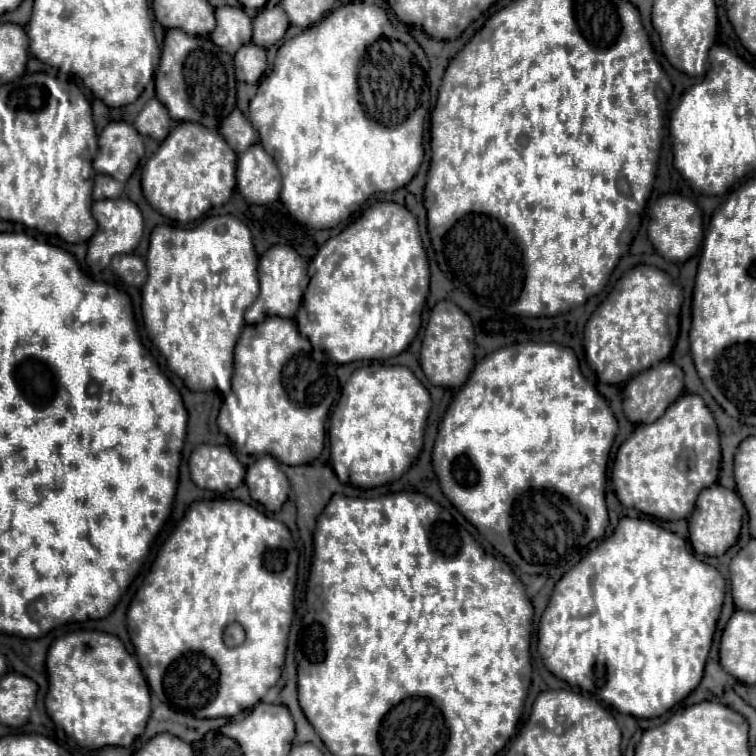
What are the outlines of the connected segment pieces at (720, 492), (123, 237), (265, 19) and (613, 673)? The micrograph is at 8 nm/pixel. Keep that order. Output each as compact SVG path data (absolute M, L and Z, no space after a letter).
M718 483L704 489L698 495L694 513L690 517L690 543L692 543L694 551L698 555L708 555L708 557L724 555L726 549L730 549L740 535L742 515L744 515L744 505L734 489L726 489Z
M114 199L114 201L94 201L92 205L92 213L94 219L98 221L98 231L96 235L88 241L88 255L86 255L86 263L90 267L90 271L96 275L100 271L104 271L114 255L122 255L122 253L132 253L140 239L142 239L142 231L144 231L144 221L142 221L142 213L136 207L136 203L132 203L130 199Z
M280 5L272 9L264 9L254 19L254 39L252 41L258 47L268 49L284 37L288 27L290 27L290 21Z
M624 517L624 519L620 519L618 527L614 529L614 533L608 539L604 539L594 551L590 551L578 565L574 565L568 573L564 573L562 579L556 583L556 587L550 595L548 607L540 619L538 653L542 655L548 671L554 673L558 679L562 679L570 685L578 685L584 691L590 691L592 695L602 699L606 705L614 707L616 711L634 715L638 719L660 717L674 703L682 701L686 695L690 695L698 687L702 673L704 673L706 657L710 653L710 645L712 645L716 621L718 621L718 615L722 609L722 601L724 601L724 577L712 565L698 561L682 537L678 537L676 533L672 533L668 529L662 529L658 523L654 523L650 519Z

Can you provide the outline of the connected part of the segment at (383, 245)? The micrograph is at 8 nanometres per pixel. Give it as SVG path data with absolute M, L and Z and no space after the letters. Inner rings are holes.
M376 201L362 213L360 219L320 247L309 263L308 272L310 285L304 293L304 303L296 313L296 323L298 331L310 339L312 358L317 363L343 365L362 359L388 359L402 353L416 337L426 297L422 297L418 289L402 285L398 277L410 277L410 281L414 281L414 277L430 277L430 269L416 217L406 207L394 201Z

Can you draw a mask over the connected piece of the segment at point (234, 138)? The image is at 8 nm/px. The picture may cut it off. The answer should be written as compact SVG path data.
M234 109L230 113L230 117L226 117L226 121L222 121L220 125L220 133L226 137L228 145L236 151L236 153L244 153L250 145L258 143L258 133L252 127L252 123L242 115L240 109Z

